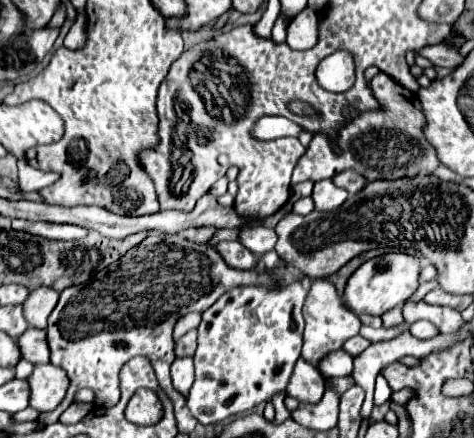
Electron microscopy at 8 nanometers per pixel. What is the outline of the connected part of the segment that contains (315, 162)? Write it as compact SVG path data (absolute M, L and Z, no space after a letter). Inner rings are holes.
M378 73L370 81L370 87L378 101L378 107L358 113L354 119L342 125L334 143L330 141L330 137L326 137L326 133L316 133L294 169L292 185L306 179L312 181L332 179L336 173L342 173L346 169L354 169L368 181L374 181L374 179L398 179L404 175L418 175L422 171L432 173L440 165L434 155L434 147L422 135L424 115L420 111L416 95L412 95L408 89L404 89L398 81L394 81L386 73ZM374 137L378 137L378 151L374 147ZM334 145L338 145L342 153L334 153ZM308 169L314 175L308 175Z

